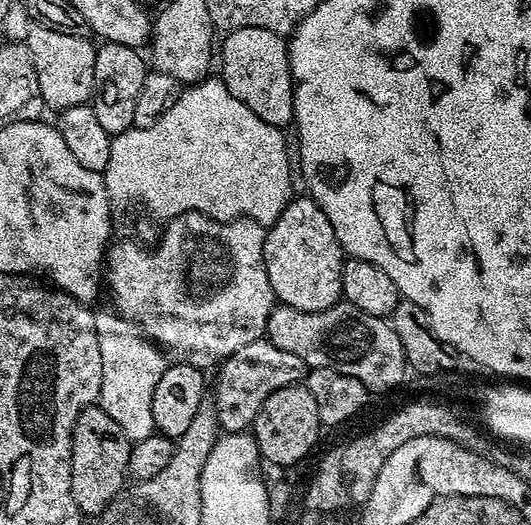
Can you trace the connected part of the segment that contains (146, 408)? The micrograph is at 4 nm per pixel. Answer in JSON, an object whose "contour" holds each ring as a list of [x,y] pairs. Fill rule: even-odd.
{"contour":[[[108,311],[96,315],[98,349],[102,349],[102,389],[98,405],[122,425],[122,433],[126,433],[128,439],[145,439],[156,431],[152,412],[154,385],[158,385],[162,377],[166,355],[137,324],[119,313]]]}

